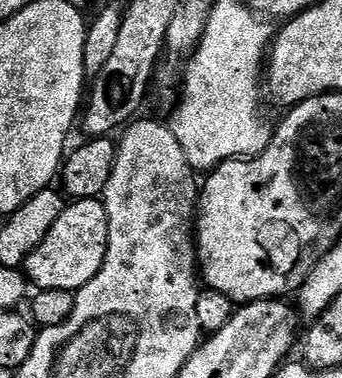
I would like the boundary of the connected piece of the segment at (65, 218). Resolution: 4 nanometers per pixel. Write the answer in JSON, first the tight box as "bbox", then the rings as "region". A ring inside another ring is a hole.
{"bbox":[23,198,109,292],"region":[[[78,198],[66,206],[54,227],[26,259],[23,269],[28,282],[38,290],[76,292],[95,277],[106,258],[109,224],[100,198]]]}

